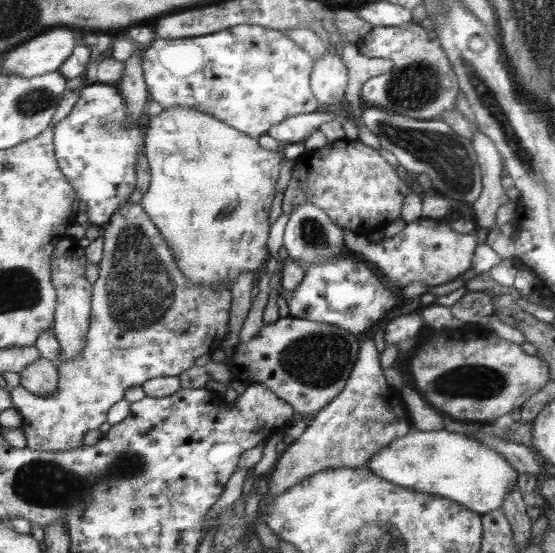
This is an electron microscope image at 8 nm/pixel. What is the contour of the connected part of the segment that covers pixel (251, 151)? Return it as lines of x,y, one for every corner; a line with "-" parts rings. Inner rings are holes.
173,106
162,110
158,115
150,117
146,125
143,151
148,164
150,182
139,203
163,237
168,250
172,251
172,258
175,258
176,266
179,266
185,277
188,277
188,281
195,286
225,286
229,289
238,274
259,271
259,266
267,258
267,234
269,234
269,220
267,218
269,218
269,207
273,202
273,196
275,196
279,157
282,156
282,153
279,151
267,152
267,150
259,148
254,138
219,122
212,115
195,110
191,106

